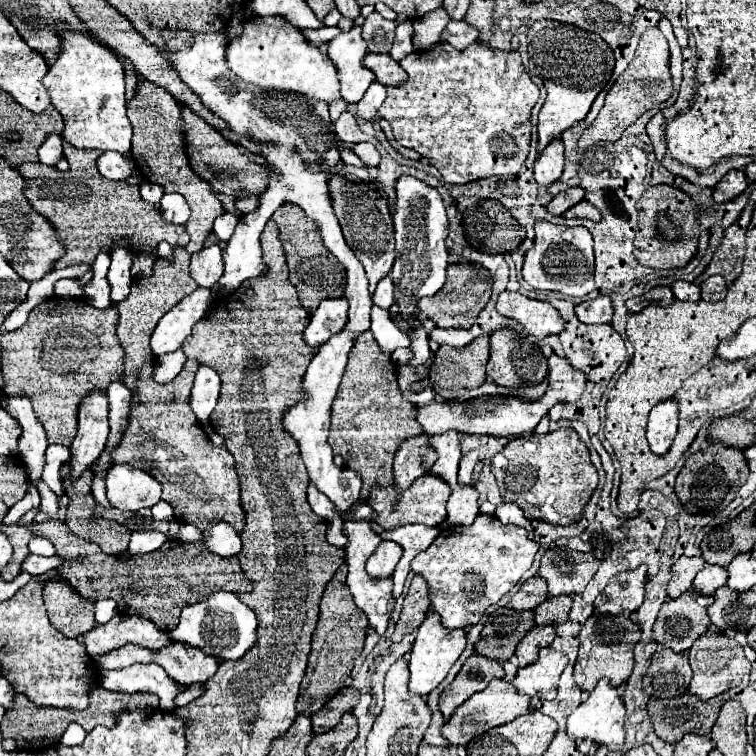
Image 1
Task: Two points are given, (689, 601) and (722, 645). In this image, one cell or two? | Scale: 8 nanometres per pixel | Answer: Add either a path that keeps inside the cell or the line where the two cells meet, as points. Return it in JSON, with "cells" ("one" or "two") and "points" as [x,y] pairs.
{"cells":"two","points":[[688,652],[689,649],[692,647],[692,644],[698,638],[700,638],[700,636],[702,636],[704,632],[707,632],[711,625]]}

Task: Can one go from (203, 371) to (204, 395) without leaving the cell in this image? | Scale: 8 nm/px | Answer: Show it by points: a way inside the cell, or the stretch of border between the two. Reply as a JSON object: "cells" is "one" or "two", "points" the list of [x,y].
{"cells":"one","points":[[203,389]]}

